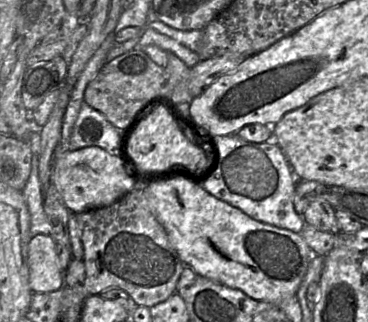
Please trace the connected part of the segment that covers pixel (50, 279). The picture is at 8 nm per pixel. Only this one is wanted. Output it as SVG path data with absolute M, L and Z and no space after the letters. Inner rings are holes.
M39 234L28 245L29 286L33 293L53 292L64 286L56 242L51 235Z

